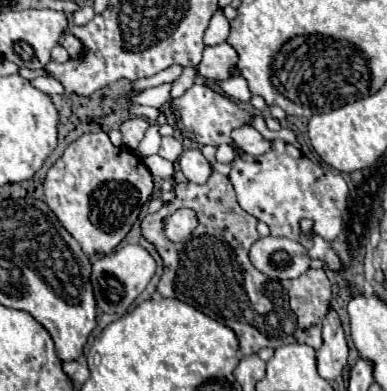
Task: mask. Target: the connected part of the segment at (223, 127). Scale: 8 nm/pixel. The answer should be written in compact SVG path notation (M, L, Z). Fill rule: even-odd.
M195 83L181 97L171 99L171 111L173 111L175 117L177 117L177 105L179 105L177 129L181 131L181 135L189 137L191 141L195 141L199 145L213 145L213 147L219 147L223 143L233 145L231 131L239 129L239 127L247 127L253 121L253 115L249 111L245 111L231 97L227 97L225 93L209 87L207 83L203 83L203 85Z

